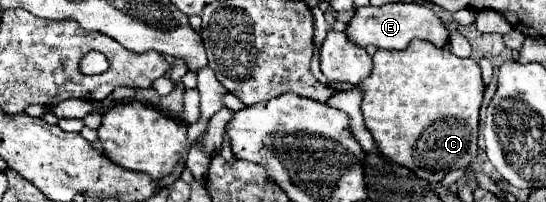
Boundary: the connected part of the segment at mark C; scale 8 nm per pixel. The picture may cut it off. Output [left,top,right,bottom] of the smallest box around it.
[358,40,486,182]

